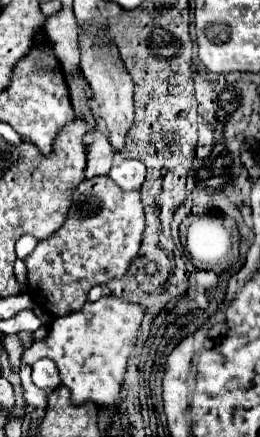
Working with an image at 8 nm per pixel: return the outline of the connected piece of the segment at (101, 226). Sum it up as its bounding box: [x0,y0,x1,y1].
[24,176,144,317]

